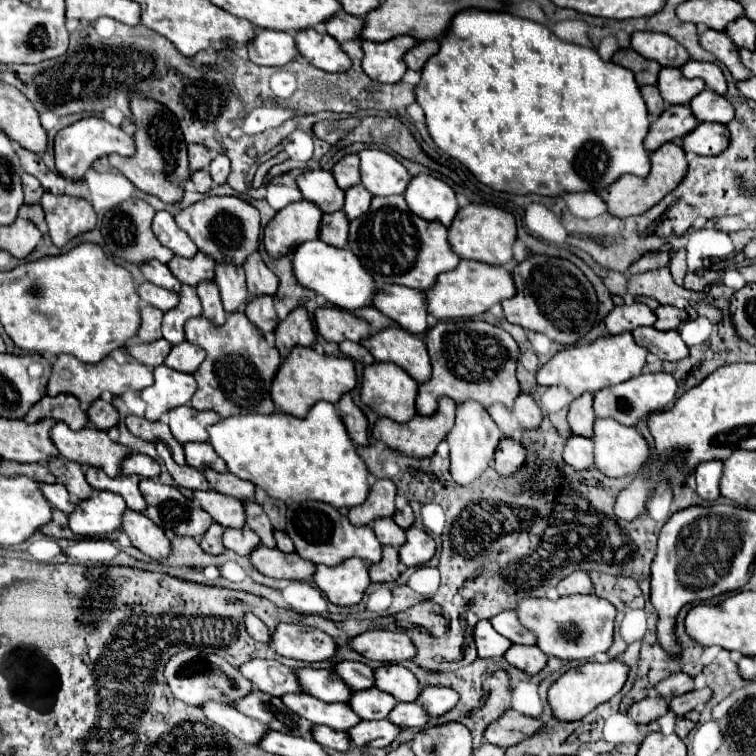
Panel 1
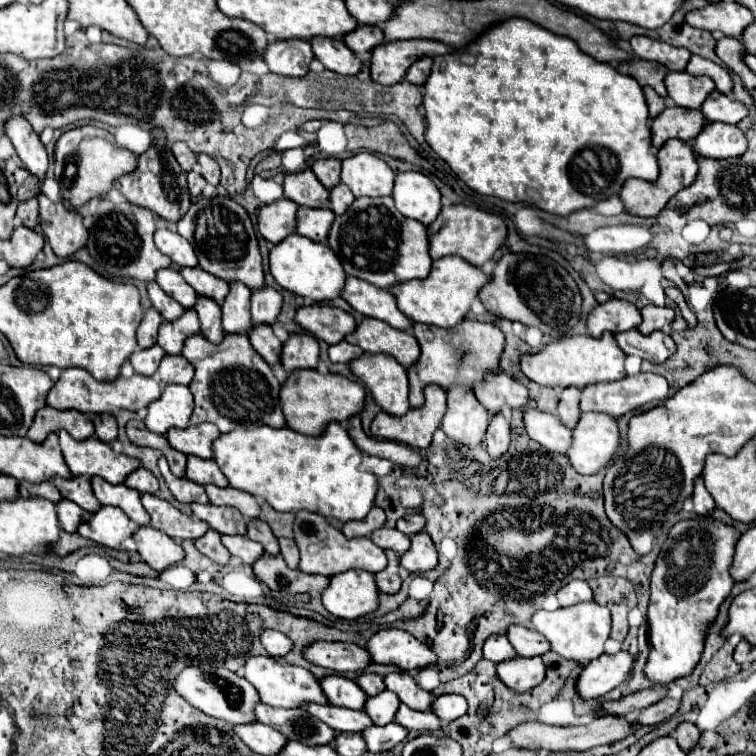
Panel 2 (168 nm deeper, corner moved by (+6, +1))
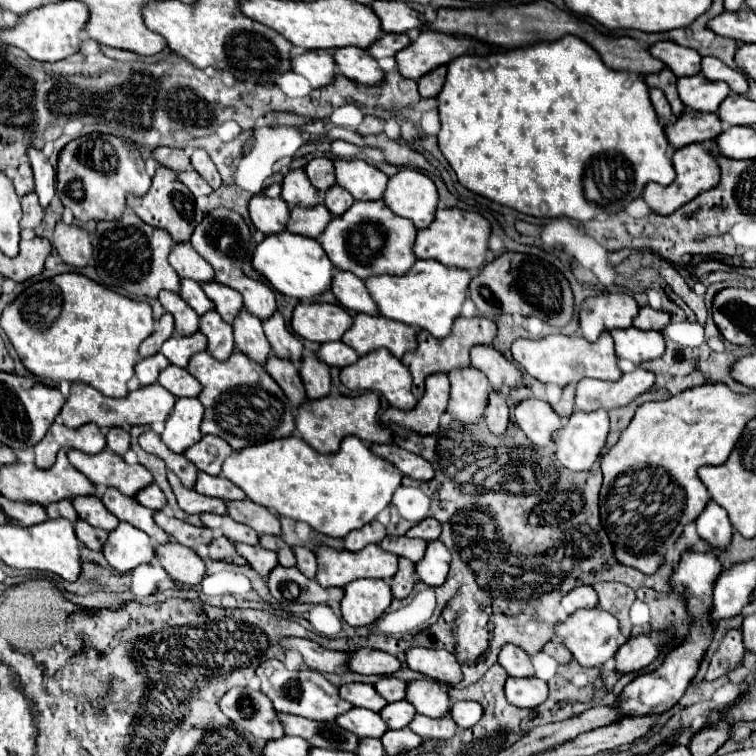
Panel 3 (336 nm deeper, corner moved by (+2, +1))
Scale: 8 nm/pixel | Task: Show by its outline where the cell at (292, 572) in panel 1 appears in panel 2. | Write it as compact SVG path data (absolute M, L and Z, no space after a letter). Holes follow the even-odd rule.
M264 553L260 561L252 565L252 569L262 583L282 593L310 593L310 591L320 593L330 583L328 577L302 573L300 569L290 569L282 559L282 555Z

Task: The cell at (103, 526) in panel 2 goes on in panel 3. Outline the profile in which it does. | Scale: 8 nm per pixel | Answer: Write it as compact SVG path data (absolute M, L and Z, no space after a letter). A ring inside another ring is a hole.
M120 523L114 533L108 535L104 557L112 569L128 573L140 563L150 563L154 559L154 549L154 541L146 533L128 523Z

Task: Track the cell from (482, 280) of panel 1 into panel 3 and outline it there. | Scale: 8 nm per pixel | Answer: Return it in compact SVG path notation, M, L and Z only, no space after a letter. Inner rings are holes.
M428 259L416 261L416 265L412 265L404 275L368 277L364 285L382 317L406 323L414 329L426 329L434 337L442 339L446 333L450 333L454 319L460 315L460 307L468 297L470 279L472 275L464 269L452 269L434 259Z

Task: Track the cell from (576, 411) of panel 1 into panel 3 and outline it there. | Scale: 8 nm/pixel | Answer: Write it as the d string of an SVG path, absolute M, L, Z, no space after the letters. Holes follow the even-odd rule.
M566 385L566 387L562 389L560 401L556 401L556 403L552 405L554 411L556 411L562 419L568 419L568 417L572 415L572 411L574 411L574 391L576 391L576 385Z

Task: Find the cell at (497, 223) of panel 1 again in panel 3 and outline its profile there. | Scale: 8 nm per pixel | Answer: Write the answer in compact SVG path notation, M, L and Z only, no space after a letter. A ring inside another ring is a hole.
M438 209L430 227L418 231L414 241L414 255L418 259L436 259L446 267L458 269L480 269L486 263L486 249L490 237L490 223L472 211L462 209Z

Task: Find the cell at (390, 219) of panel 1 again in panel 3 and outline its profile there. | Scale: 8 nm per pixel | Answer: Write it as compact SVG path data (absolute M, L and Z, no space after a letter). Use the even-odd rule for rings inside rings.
M378 199L354 201L346 213L332 217L318 237L318 243L334 267L352 271L360 279L366 279L370 275L404 275L416 263L416 255L412 251L414 239L414 225L408 219L394 215L384 201Z

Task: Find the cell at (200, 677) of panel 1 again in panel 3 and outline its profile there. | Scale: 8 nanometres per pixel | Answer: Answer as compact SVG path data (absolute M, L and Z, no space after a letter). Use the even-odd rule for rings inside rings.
M234 687L220 699L220 709L228 719L262 741L284 737L284 729L272 701L260 691Z

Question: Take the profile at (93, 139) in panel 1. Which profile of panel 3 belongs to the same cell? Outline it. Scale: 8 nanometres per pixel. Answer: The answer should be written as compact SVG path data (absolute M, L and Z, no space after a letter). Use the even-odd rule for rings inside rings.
M90 133L70 141L58 157L56 189L64 207L82 223L86 221L118 221L126 211L126 197L142 197L148 193L152 179L144 169L140 151L114 135Z

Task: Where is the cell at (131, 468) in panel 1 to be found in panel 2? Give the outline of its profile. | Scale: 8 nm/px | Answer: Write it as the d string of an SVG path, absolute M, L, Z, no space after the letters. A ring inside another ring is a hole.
M144 467L134 469L134 473L130 473L130 477L126 477L124 483L140 493L156 493L158 491L158 479L154 477L154 473L146 471Z

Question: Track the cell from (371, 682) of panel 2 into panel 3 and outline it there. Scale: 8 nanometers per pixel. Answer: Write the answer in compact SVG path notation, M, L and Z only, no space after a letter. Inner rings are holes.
M382 677L374 687L388 703L406 699L406 683L396 677Z

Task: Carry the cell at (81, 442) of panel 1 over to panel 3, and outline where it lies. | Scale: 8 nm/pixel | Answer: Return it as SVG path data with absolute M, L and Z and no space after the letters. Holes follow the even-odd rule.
M72 449L68 451L68 459L94 485L114 487L128 497L134 497L138 491L154 483L152 473L146 467L142 467L140 463L128 465L122 457L110 451L102 451L98 455L86 455Z

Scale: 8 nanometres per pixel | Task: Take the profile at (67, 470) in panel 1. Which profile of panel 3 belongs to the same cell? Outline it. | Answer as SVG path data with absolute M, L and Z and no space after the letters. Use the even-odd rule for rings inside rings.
M76 497L72 499L72 505L76 509L76 513L90 523L92 527L104 529L104 531L114 531L114 527L118 527L118 517L112 517L110 511L106 511L106 507L102 505L100 497Z

